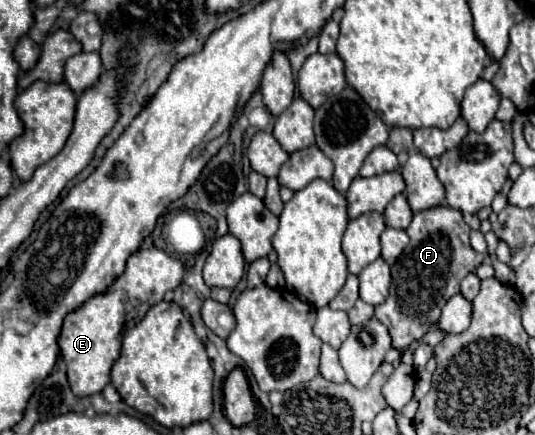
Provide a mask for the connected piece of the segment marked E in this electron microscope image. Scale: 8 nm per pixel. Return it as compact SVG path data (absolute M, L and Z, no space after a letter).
M161 249L137 251L127 259L127 269L113 285L85 305L75 309L65 317L63 331L59 335L61 357L67 363L67 377L71 391L77 397L89 397L101 393L103 387L111 381L111 367L121 351L121 337L125 325L139 323L147 309L163 299L167 291L173 291L183 277L183 265L179 259L173 259Z

